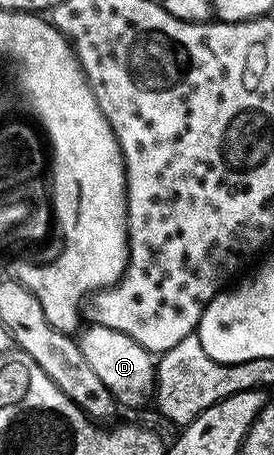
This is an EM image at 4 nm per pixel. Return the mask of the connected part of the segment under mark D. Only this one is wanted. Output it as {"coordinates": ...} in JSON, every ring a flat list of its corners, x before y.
{"coordinates":[[87,325,85,329,86,334,79,333,76,341,80,352,84,352,84,360,88,360,92,372,100,376,100,384,104,384,108,392,112,392,115,403,121,407,122,405,130,408,145,407,156,390,155,355,145,350,140,344,136,344,132,336,116,328]]}

